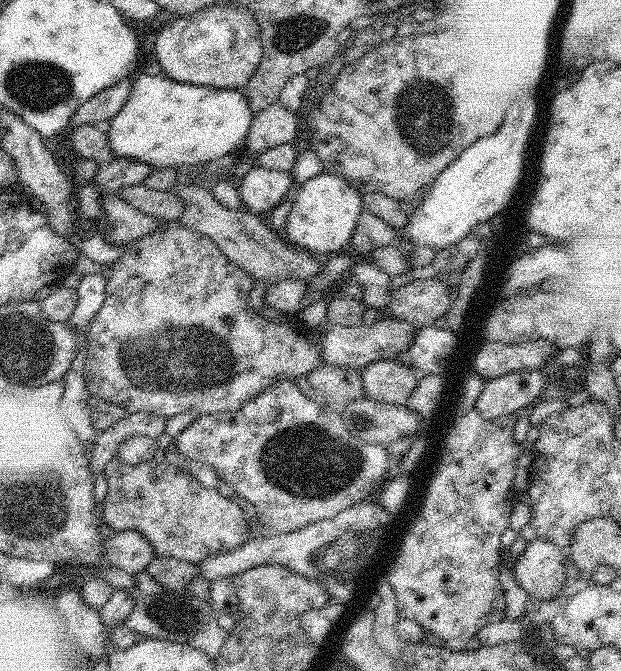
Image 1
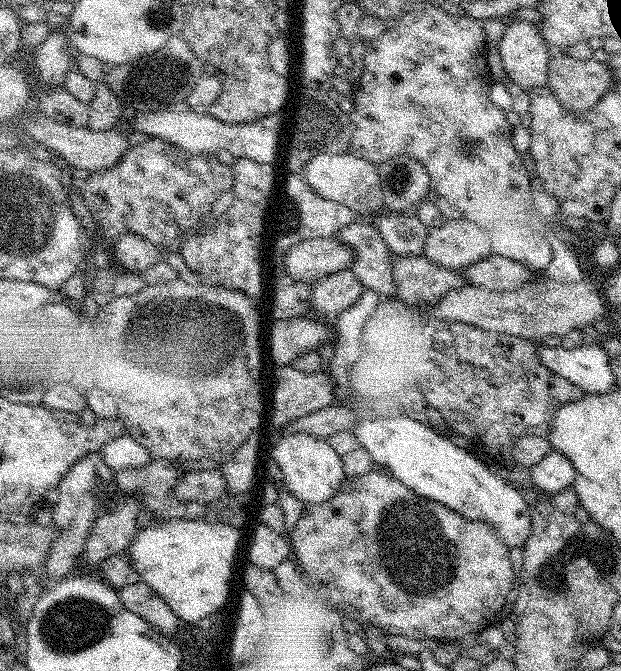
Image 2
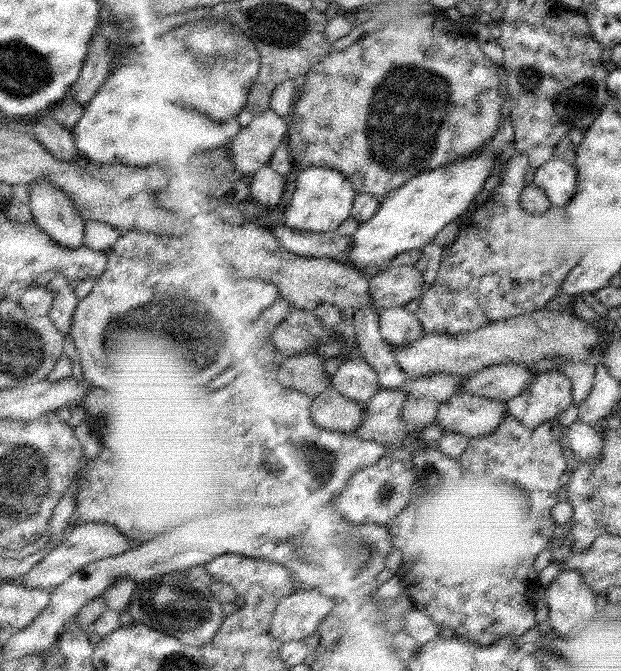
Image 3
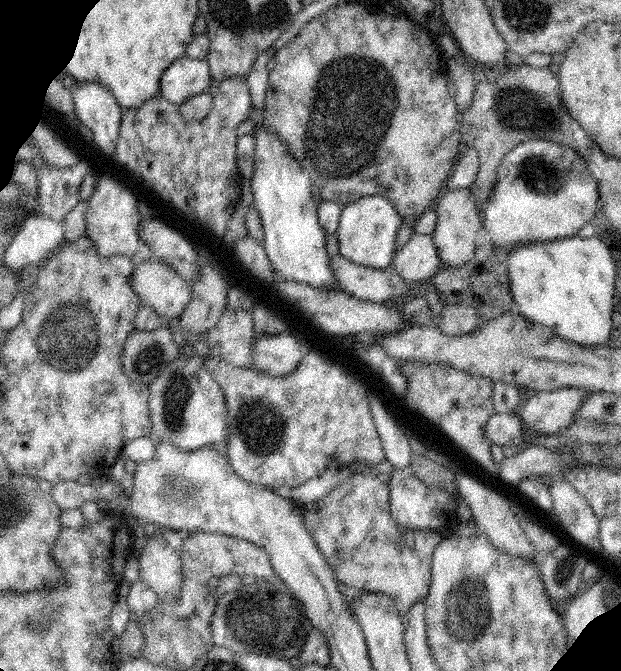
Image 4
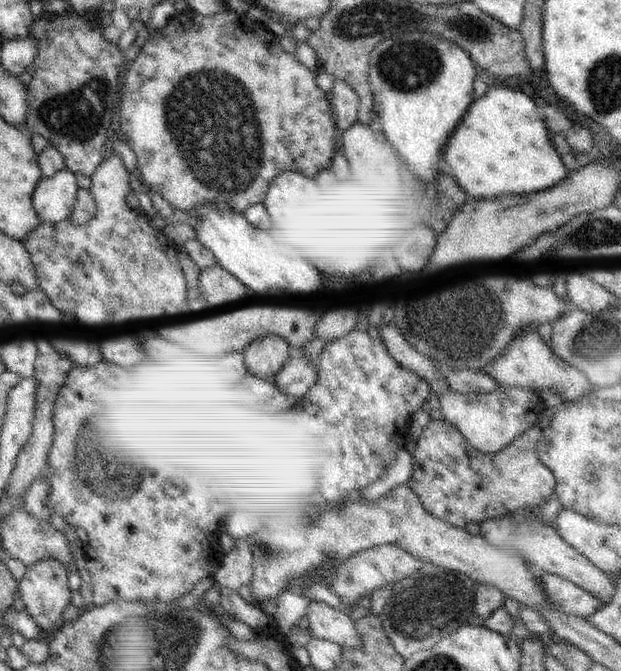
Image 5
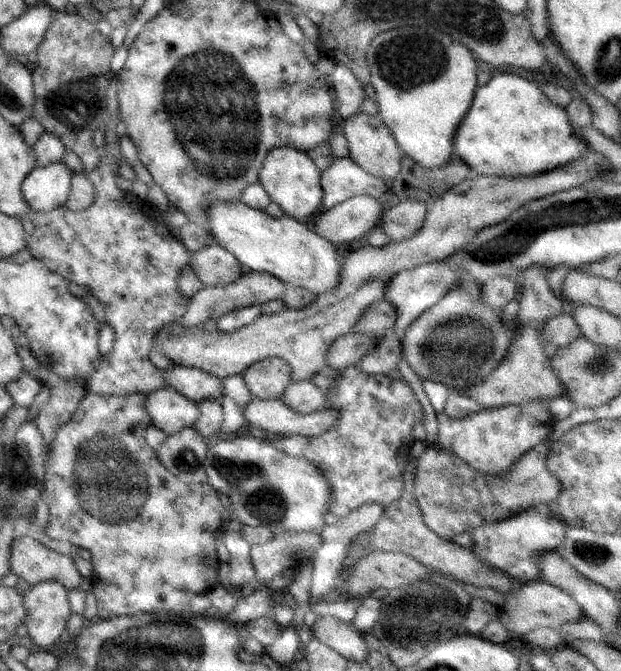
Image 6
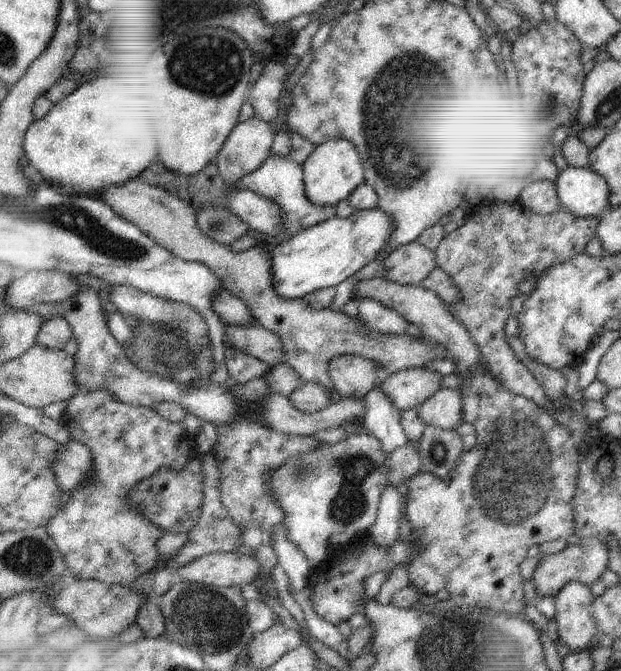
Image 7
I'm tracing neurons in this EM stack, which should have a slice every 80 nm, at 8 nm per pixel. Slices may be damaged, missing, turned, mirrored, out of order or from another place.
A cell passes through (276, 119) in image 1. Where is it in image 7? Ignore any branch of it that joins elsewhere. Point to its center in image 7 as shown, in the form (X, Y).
(248, 144)

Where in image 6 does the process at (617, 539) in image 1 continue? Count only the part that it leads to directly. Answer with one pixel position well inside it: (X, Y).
(30, 559)

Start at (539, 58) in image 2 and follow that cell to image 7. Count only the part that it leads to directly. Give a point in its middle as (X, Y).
(575, 627)

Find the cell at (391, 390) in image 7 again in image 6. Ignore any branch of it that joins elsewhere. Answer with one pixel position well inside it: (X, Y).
(195, 384)

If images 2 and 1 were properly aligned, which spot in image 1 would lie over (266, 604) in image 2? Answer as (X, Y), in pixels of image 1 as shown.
(265, 71)

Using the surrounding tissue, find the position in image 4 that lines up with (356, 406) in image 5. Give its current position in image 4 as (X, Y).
(311, 419)

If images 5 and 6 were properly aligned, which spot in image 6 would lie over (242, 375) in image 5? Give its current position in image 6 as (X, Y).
(244, 394)

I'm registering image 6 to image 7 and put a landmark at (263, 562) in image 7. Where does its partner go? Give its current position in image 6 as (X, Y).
(357, 562)

